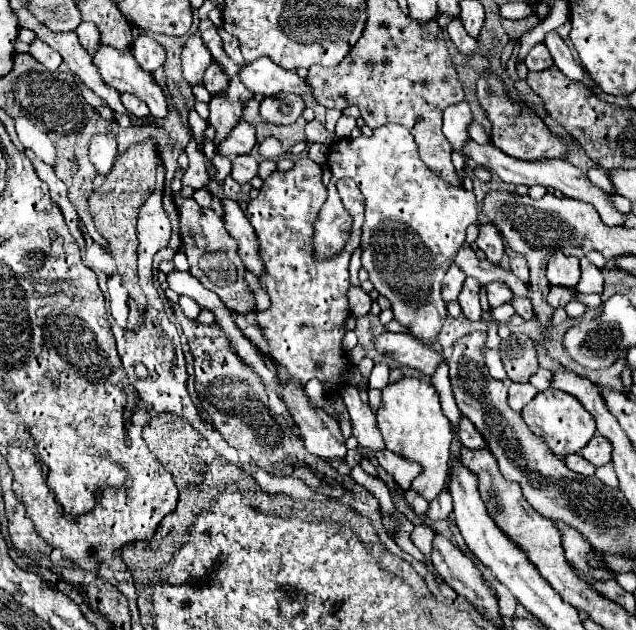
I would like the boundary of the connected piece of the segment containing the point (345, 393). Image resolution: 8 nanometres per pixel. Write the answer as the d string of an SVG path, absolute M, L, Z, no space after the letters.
M348 385L346 389L342 389L342 399L352 417L352 427L354 427L352 435L358 439L358 443L368 447L370 451L382 449L384 445L382 445L382 435L378 433L378 427L376 427L376 415L368 407L368 403L360 401L358 389Z

